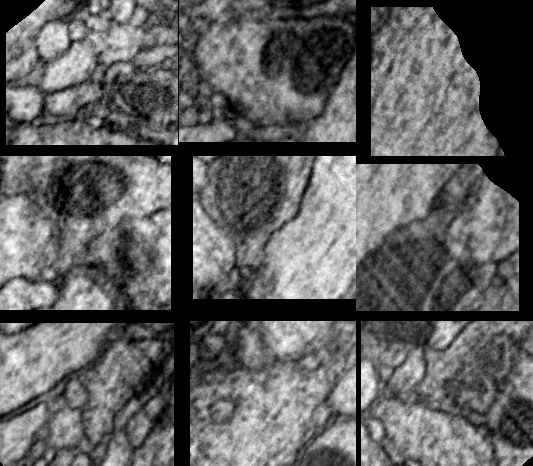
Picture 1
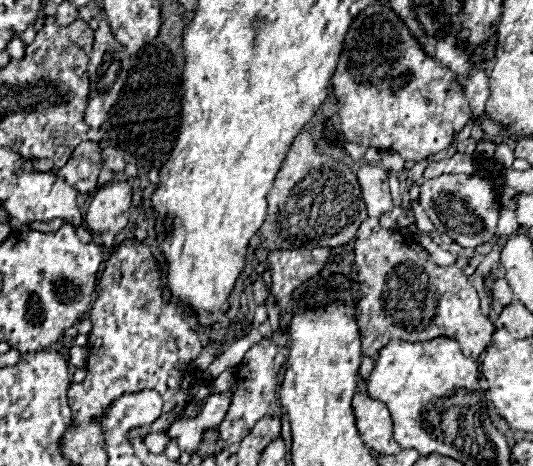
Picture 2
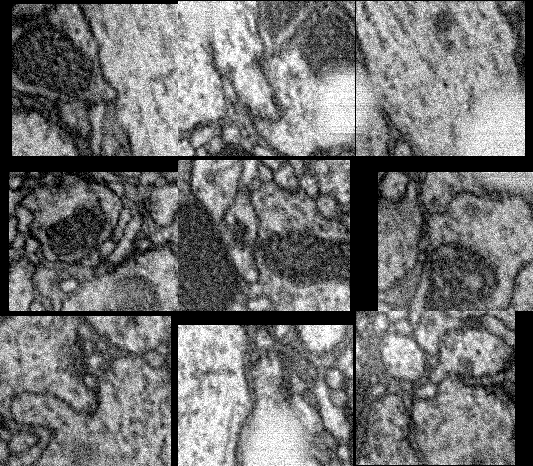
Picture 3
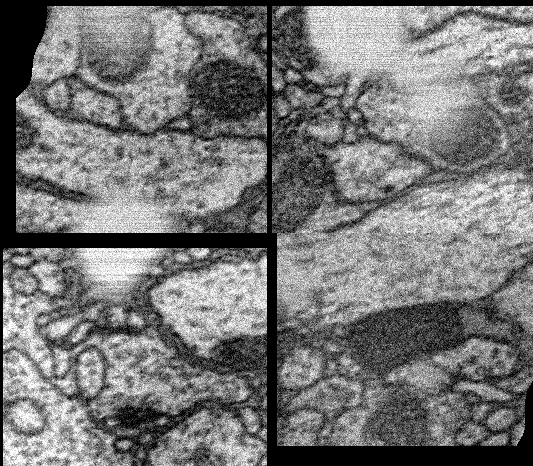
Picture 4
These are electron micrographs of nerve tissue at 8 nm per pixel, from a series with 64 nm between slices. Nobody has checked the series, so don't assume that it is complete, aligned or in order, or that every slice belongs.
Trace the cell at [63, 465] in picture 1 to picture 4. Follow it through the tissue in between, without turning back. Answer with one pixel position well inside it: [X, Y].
[50, 279]

